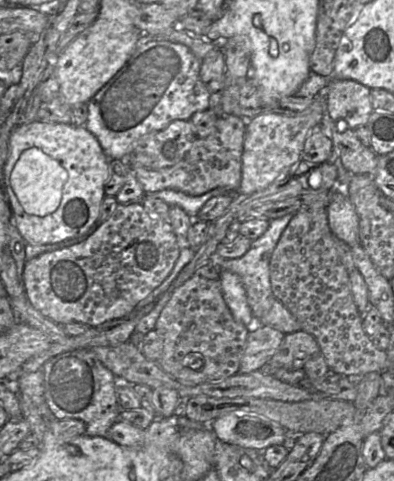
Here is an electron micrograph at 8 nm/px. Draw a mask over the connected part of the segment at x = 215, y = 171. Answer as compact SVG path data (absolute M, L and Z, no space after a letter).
M219 114L214 131L206 138L197 138L185 157L174 166L159 170L129 166L129 171L132 171L135 175L145 193L155 193L164 189L172 189L190 196L200 196L215 188L238 191L241 184L242 153L246 124L246 119L231 114Z

